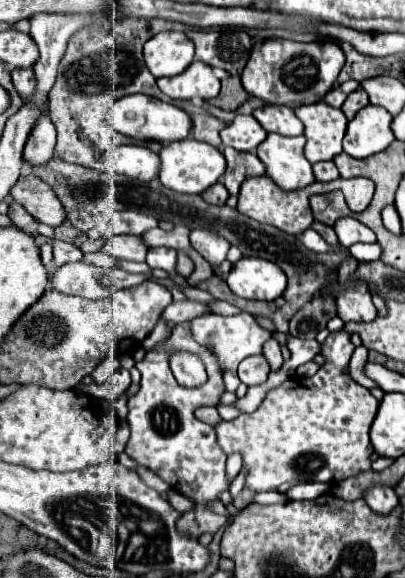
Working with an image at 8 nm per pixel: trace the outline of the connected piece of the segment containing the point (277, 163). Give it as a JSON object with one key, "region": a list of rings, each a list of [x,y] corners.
{"region":[[[267,134],[257,148],[257,156],[265,164],[267,176],[283,190],[301,190],[315,182],[311,162],[303,156],[303,146],[305,136],[285,138],[281,134]]]}

